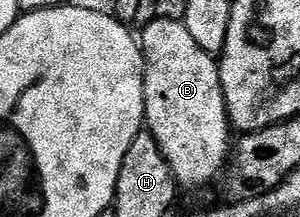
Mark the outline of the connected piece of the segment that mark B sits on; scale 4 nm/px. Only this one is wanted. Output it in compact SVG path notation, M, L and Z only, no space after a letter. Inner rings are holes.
M157 16L143 27L142 49L144 51L144 120L146 129L158 140L168 167L172 169L177 183L184 186L204 186L212 177L225 169L230 157L230 123L224 93L220 87L220 68L217 59L202 52L194 36L186 32L183 21Z

